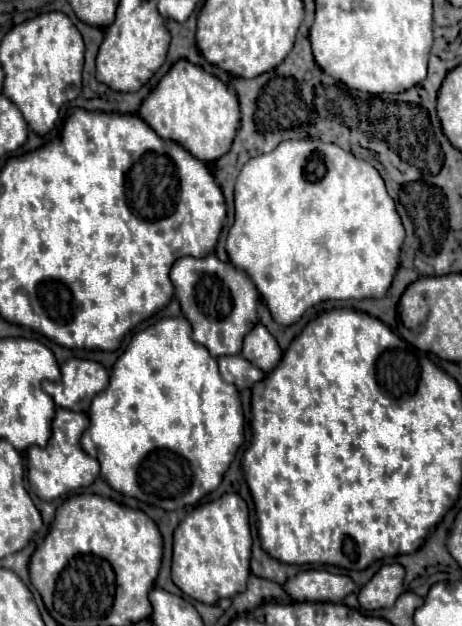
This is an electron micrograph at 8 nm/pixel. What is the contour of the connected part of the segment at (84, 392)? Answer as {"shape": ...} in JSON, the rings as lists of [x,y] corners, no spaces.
{"shape":[[[72,358],[61,365],[62,384],[45,384],[42,388],[53,398],[57,407],[72,412],[88,412],[90,402],[109,383],[109,372],[98,362]]]}

